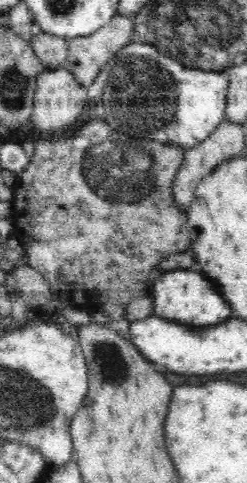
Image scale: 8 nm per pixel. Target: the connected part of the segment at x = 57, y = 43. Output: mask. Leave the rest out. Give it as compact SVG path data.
M38 31L30 38L30 43L46 70L66 66L68 44L63 37Z

